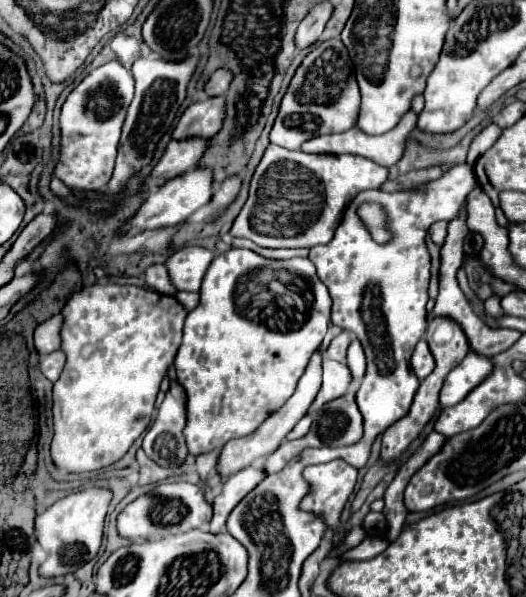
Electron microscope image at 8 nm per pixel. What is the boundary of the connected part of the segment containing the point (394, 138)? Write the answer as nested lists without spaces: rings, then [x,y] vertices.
[[[411,110],[409,114],[405,114],[401,118],[401,124],[397,124],[397,128],[393,128],[393,132],[387,132],[387,134],[371,136],[365,134],[357,126],[349,128],[347,132],[341,132],[341,134],[329,134],[329,136],[317,136],[313,140],[307,140],[301,150],[303,152],[311,152],[311,154],[357,154],[357,156],[363,156],[363,158],[369,158],[373,160],[375,164],[381,164],[381,166],[393,166],[401,160],[403,152],[405,152],[405,142],[407,142],[407,136],[409,132],[417,126],[417,114]]]

